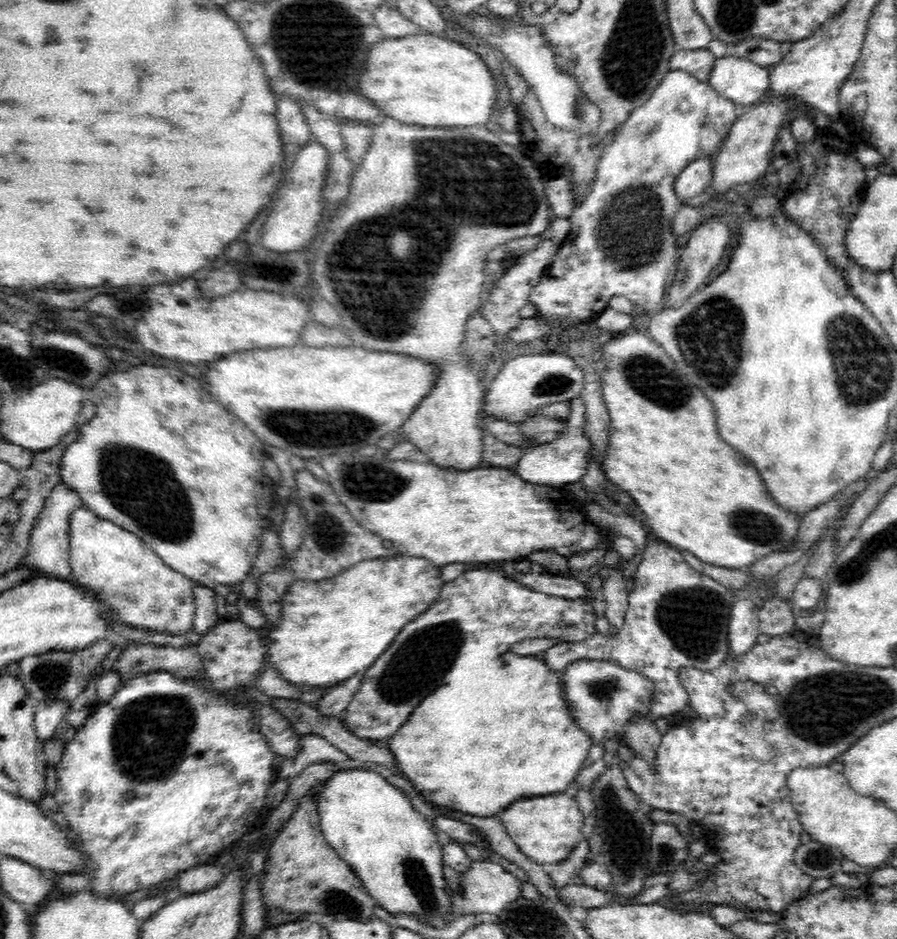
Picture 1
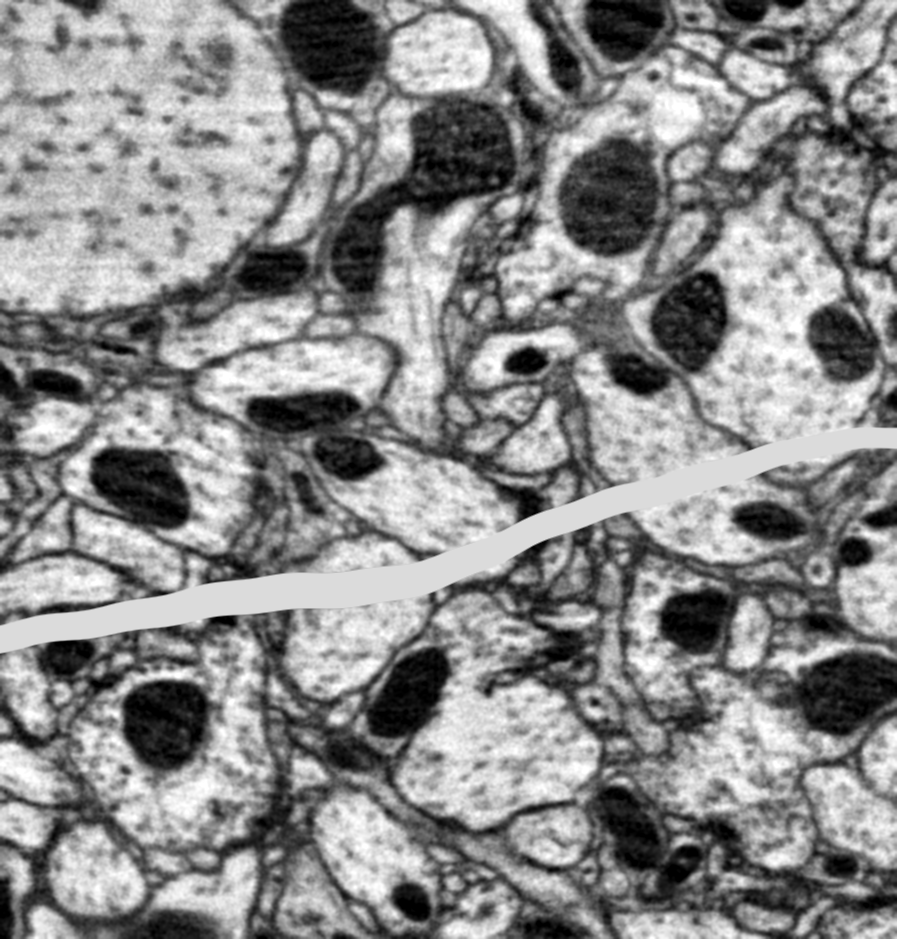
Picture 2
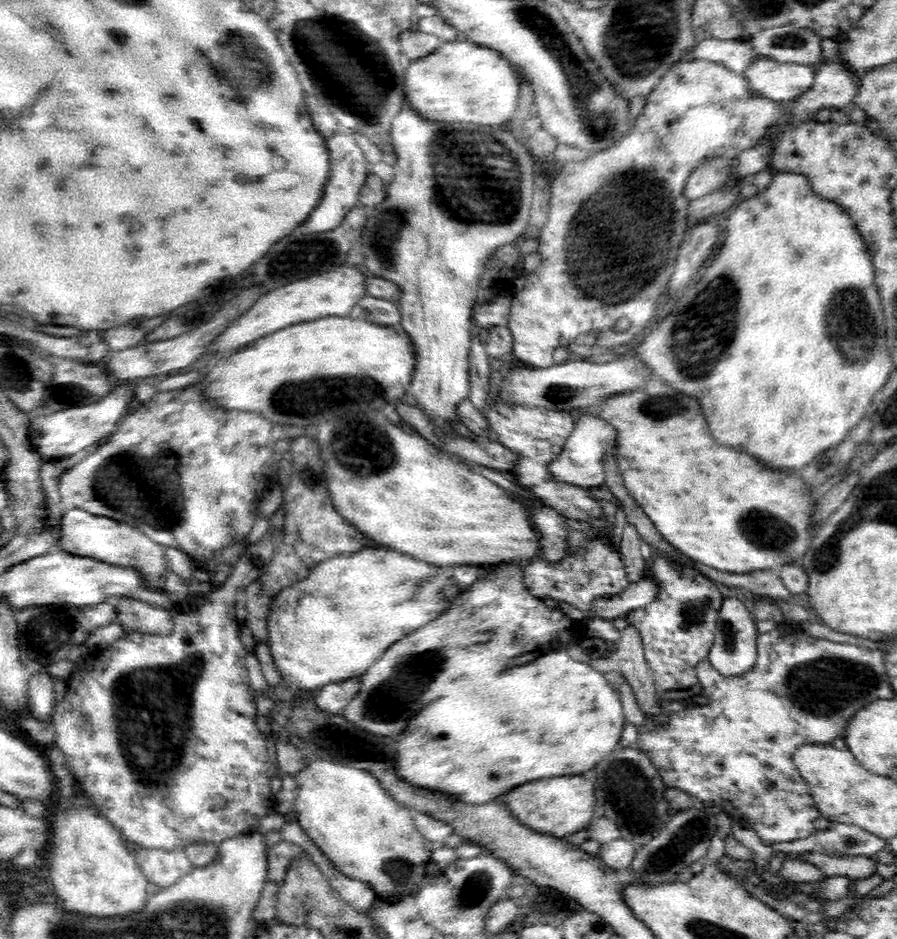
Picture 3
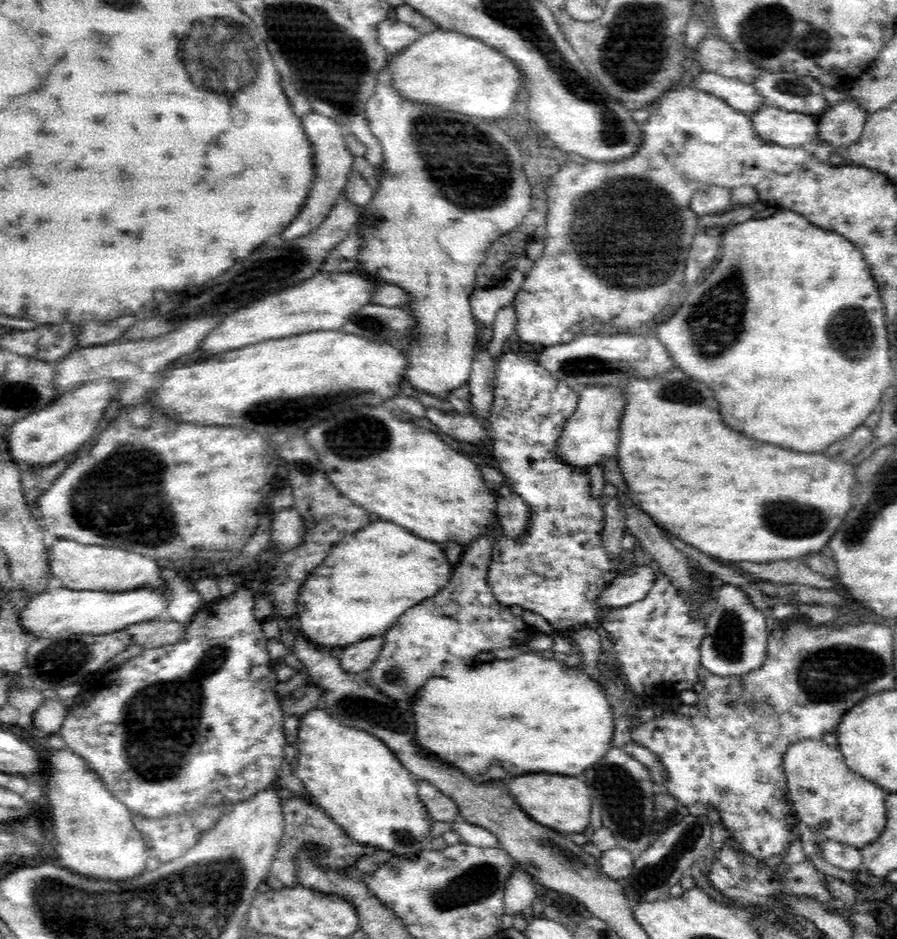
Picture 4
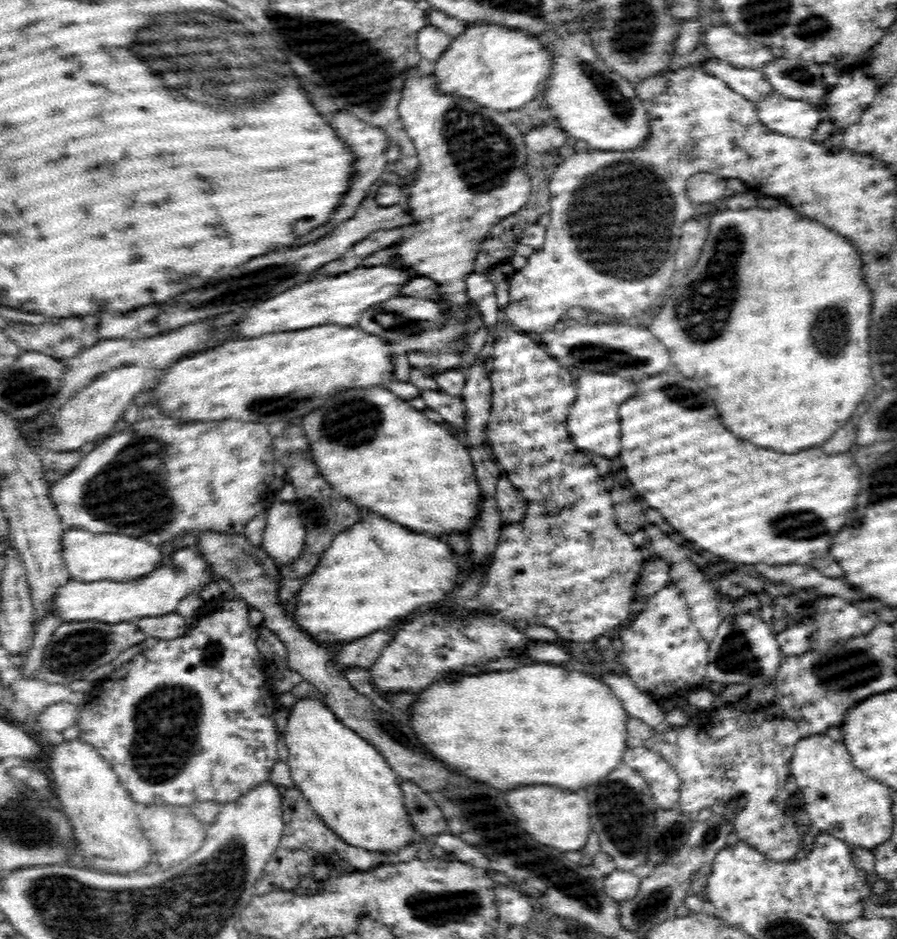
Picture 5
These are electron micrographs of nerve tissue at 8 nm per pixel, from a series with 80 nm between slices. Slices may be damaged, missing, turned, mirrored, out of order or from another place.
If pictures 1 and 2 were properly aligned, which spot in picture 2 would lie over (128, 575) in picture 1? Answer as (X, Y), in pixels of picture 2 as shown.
(128, 555)

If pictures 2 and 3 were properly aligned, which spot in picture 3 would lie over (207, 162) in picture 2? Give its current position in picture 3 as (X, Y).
(234, 165)

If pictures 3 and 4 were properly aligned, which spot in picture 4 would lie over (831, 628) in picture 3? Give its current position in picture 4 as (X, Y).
(850, 611)

